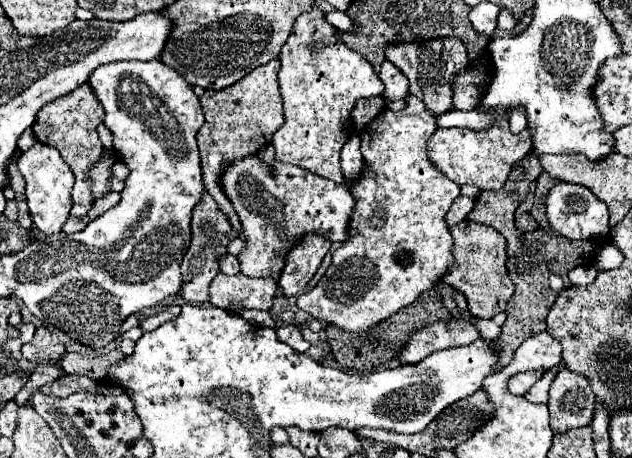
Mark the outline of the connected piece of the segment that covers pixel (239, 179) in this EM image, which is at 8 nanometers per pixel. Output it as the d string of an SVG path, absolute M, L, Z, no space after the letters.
M247 156L227 166L221 184L241 218L245 250L237 258L245 276L279 278L285 254L305 232L321 232L333 242L345 242L349 238L349 216L355 200L345 184L331 184L317 174L283 162L273 162L271 174L271 166L261 162L259 156Z

